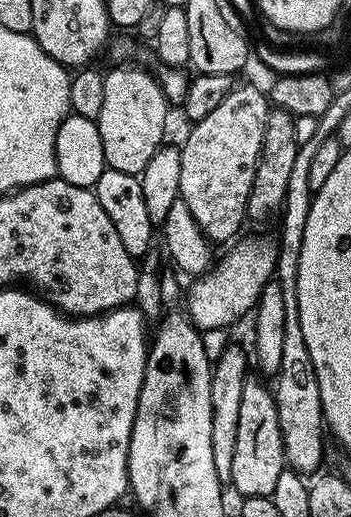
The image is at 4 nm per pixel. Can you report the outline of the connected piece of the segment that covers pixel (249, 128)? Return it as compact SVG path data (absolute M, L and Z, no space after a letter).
M233 86L218 109L202 117L202 121L191 124L192 132L182 142L179 199L186 209L190 209L194 221L198 221L198 229L202 229L213 244L235 240L241 234L240 226L245 226L250 185L254 185L256 162L262 149L262 133L266 129L269 110L270 100L263 90Z

